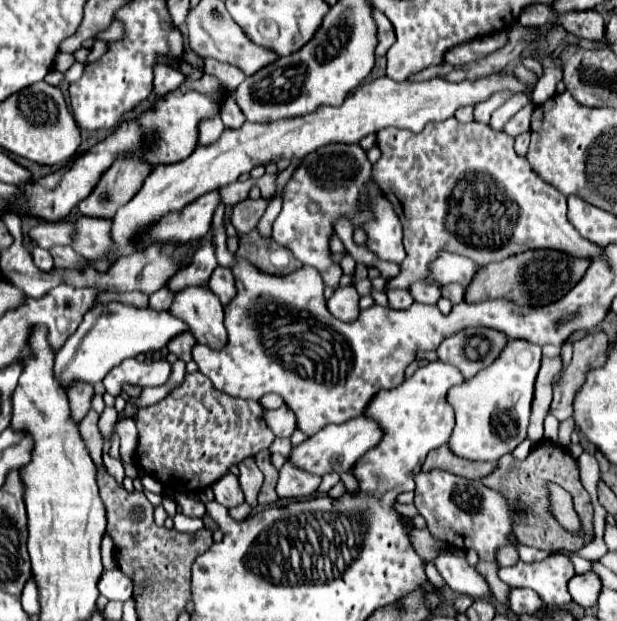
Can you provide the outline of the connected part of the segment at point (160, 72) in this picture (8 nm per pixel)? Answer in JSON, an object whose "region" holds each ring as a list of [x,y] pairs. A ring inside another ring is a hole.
{"region":[[[164,64],[155,65],[153,81],[155,95],[166,95],[175,90],[185,80],[182,73],[167,67]]]}

